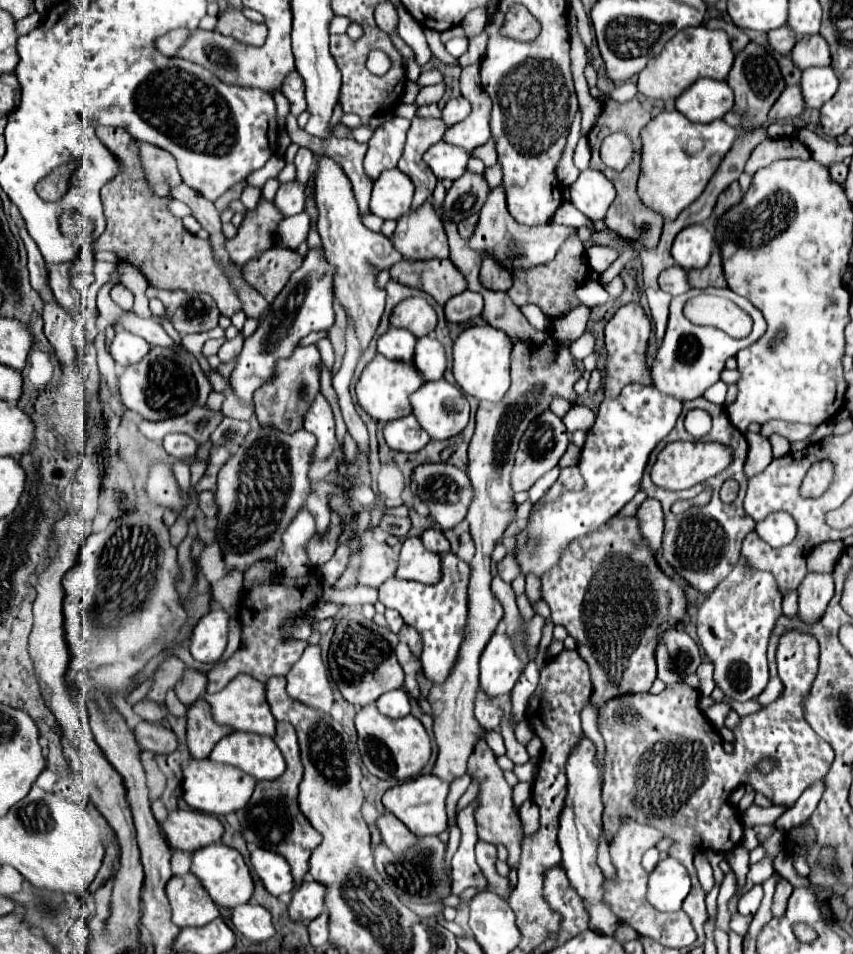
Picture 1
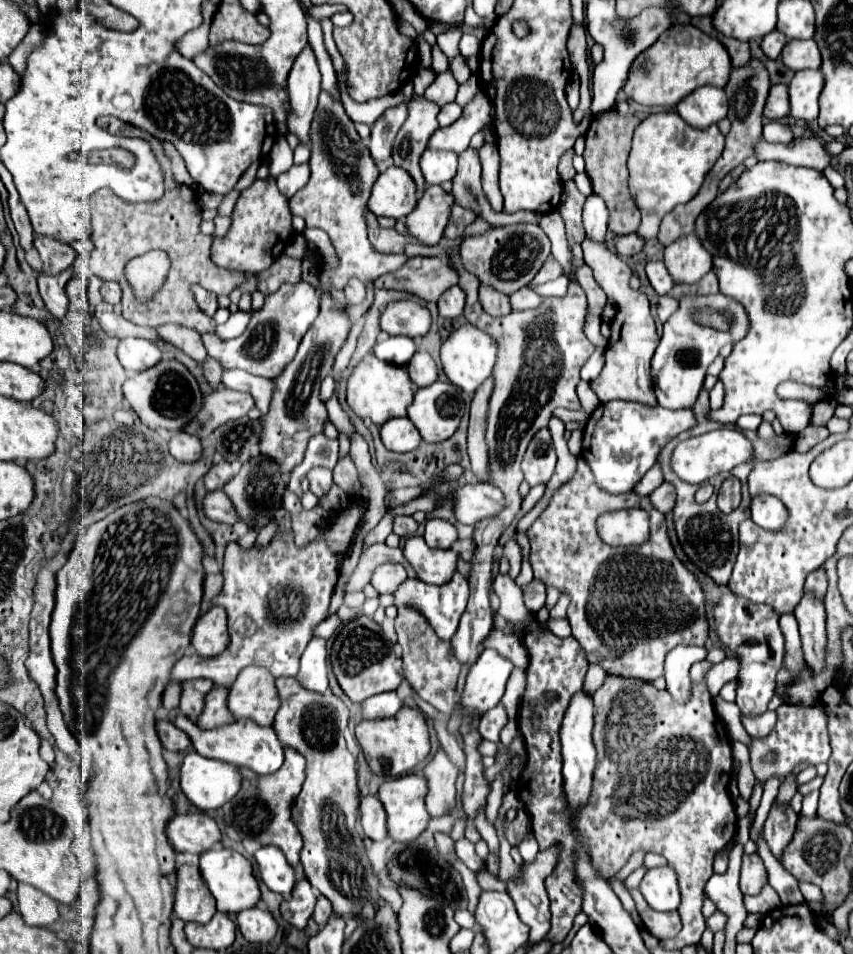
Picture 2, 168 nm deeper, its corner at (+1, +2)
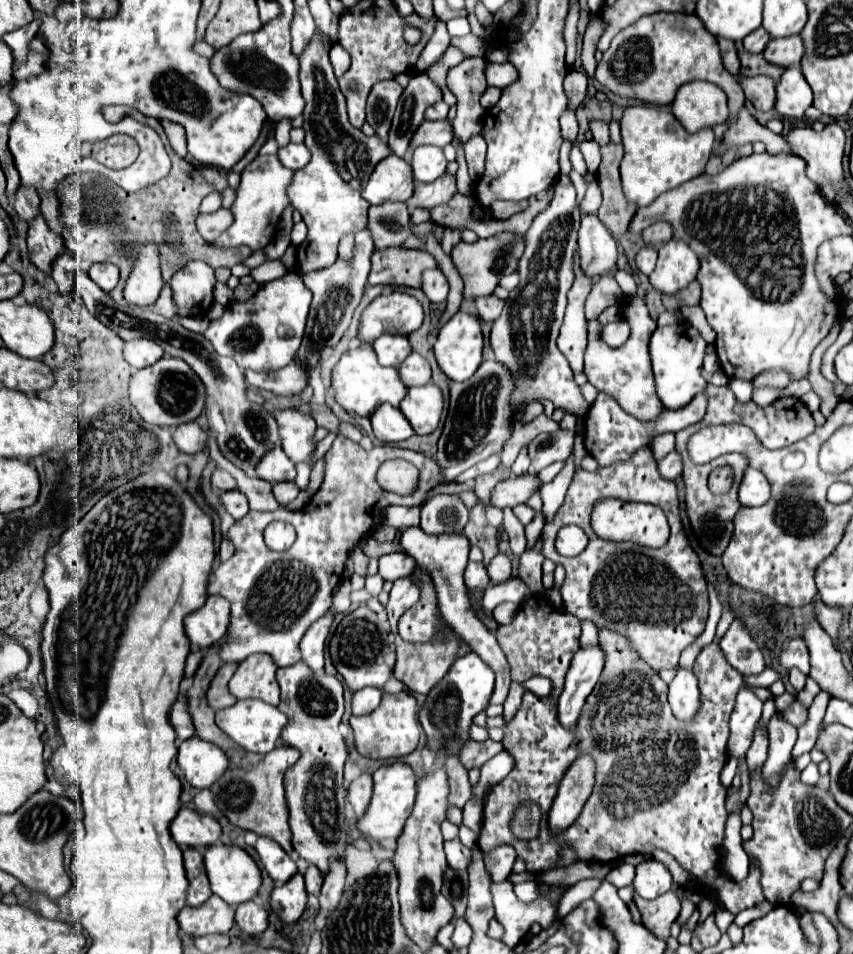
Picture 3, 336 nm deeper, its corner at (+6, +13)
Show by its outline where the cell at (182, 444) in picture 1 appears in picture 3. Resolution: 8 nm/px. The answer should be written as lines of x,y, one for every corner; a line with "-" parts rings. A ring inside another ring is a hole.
188,422
188,424
180,424
174,430
174,442
176,446
186,452
186,454
196,454
200,450
206,448
206,432
198,426
198,422

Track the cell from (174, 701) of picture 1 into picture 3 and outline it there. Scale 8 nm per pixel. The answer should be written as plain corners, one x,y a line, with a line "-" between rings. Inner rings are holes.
254,698
238,700
234,706
222,708
218,712
218,728
222,728
244,750
256,752
256,754
266,754
272,748
276,748
280,732
286,724
288,724
286,714
282,714
276,706
270,706
270,704
266,704
262,700
254,700

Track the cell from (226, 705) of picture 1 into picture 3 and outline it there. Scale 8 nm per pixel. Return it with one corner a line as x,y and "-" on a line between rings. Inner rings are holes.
252,654
238,664
230,680
230,692
236,698
260,698
272,706
280,702
280,688
276,682
276,662
268,654

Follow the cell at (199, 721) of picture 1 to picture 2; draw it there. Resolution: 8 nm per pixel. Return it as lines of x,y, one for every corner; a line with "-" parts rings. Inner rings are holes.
213,687
205,697
205,707
197,717
195,725
199,729
215,729
233,723
233,715
227,709
227,689

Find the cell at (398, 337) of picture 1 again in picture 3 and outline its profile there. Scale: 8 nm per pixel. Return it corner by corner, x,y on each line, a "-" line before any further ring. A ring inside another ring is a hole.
382,334
380,338
376,338
372,346
376,350
378,362
392,368
398,368
406,360
406,356
412,352
408,338
398,334

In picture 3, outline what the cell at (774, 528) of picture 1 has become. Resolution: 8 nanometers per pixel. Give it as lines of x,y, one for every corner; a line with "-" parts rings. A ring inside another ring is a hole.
748,468
744,472
744,478
738,488
740,504
742,506
760,506
760,504
768,502
768,496
770,496
770,484
768,484
766,476
756,468

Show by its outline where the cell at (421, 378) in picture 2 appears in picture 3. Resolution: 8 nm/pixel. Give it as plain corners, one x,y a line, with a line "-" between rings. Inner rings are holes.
412,352
404,364
400,366
400,380
406,388
414,388
414,386
424,386
430,382
430,364
418,354

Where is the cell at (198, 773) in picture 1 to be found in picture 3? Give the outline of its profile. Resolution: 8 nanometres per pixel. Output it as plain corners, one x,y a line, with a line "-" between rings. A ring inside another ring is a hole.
192,736
178,744
178,764
194,788
210,788
228,768
228,758
216,744

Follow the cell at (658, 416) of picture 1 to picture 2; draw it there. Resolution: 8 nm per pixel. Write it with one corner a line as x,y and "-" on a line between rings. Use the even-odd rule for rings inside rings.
637,401
601,403
585,423
581,455
589,463
599,489
615,495
633,491
641,477
655,465
665,443
693,425
695,417
691,409
665,409
661,405
651,407

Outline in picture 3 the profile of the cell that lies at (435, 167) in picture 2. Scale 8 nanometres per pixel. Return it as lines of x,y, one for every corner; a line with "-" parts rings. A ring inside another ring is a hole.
420,146
412,154
412,170
418,182
434,182
446,172
446,164
442,148
436,146

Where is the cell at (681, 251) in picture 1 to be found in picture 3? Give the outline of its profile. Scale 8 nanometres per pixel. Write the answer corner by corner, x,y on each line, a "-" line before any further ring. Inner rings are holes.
670,240
658,250
658,262
652,272
650,284
662,294
674,294
686,288
698,274
698,256
680,240

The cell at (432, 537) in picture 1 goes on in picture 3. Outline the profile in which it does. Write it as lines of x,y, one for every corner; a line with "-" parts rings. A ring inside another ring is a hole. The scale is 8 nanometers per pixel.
434,494
426,504
422,504
420,528
428,534
462,534
466,522
468,508
458,494

